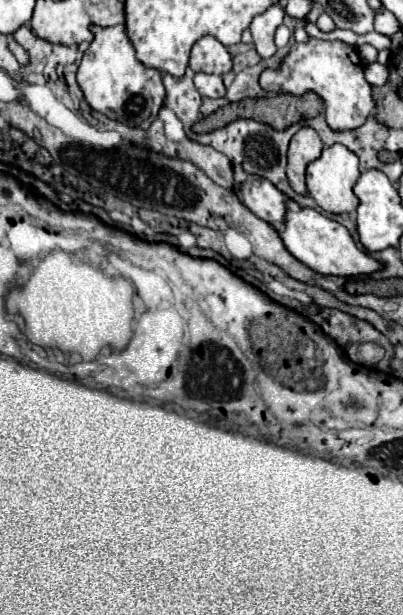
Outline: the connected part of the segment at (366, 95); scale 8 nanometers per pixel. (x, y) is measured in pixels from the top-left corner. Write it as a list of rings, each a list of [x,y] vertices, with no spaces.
[[[310,38],[308,42],[294,42],[290,52],[284,56],[278,68],[266,68],[260,74],[260,86],[266,92],[280,92],[302,96],[306,92],[316,92],[324,100],[326,122],[332,130],[354,130],[364,124],[372,114],[372,86],[362,76],[364,64],[358,56],[358,50],[340,40],[318,40]]]

